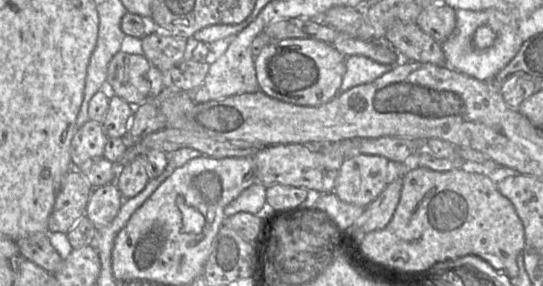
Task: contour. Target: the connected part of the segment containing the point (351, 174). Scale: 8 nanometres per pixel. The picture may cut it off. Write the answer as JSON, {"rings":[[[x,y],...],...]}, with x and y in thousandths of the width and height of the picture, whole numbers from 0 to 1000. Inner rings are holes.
{"rings":[[[656,538],[630,563],[617,629],[621,689],[676,724],[716,640],[716,559],[698,542]]]}

